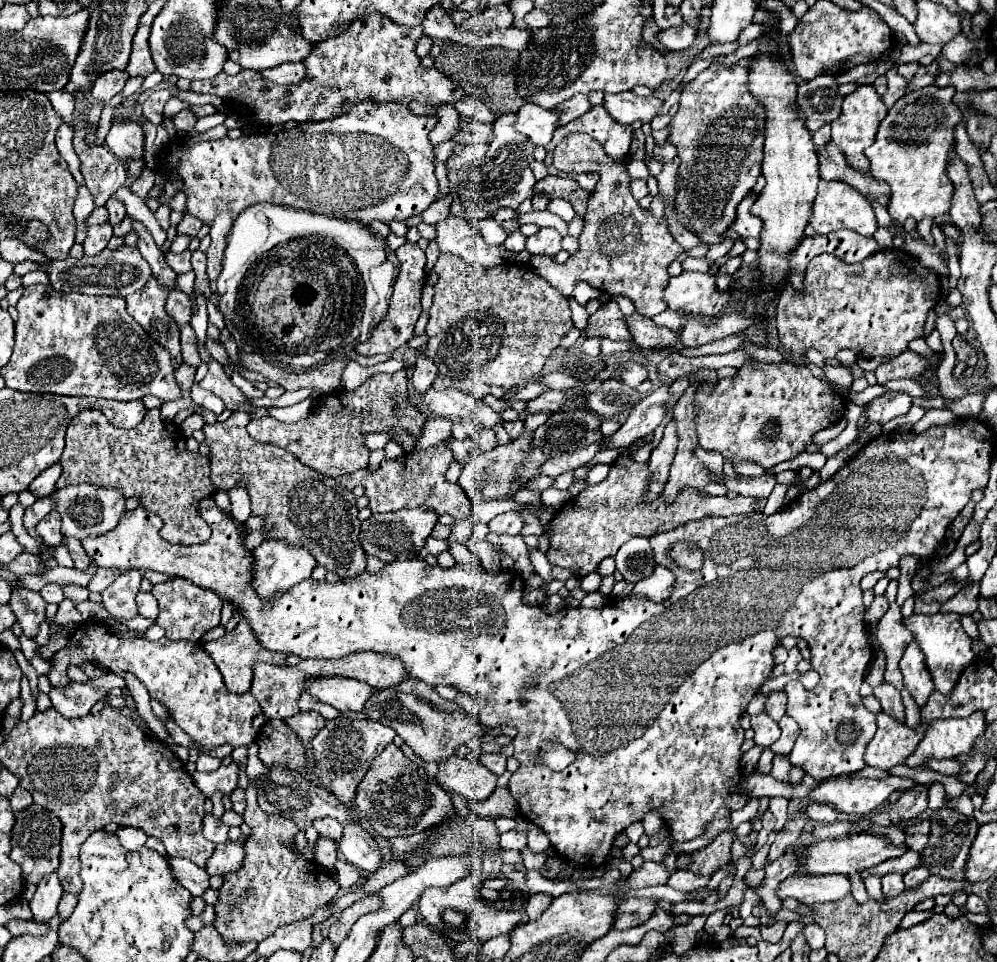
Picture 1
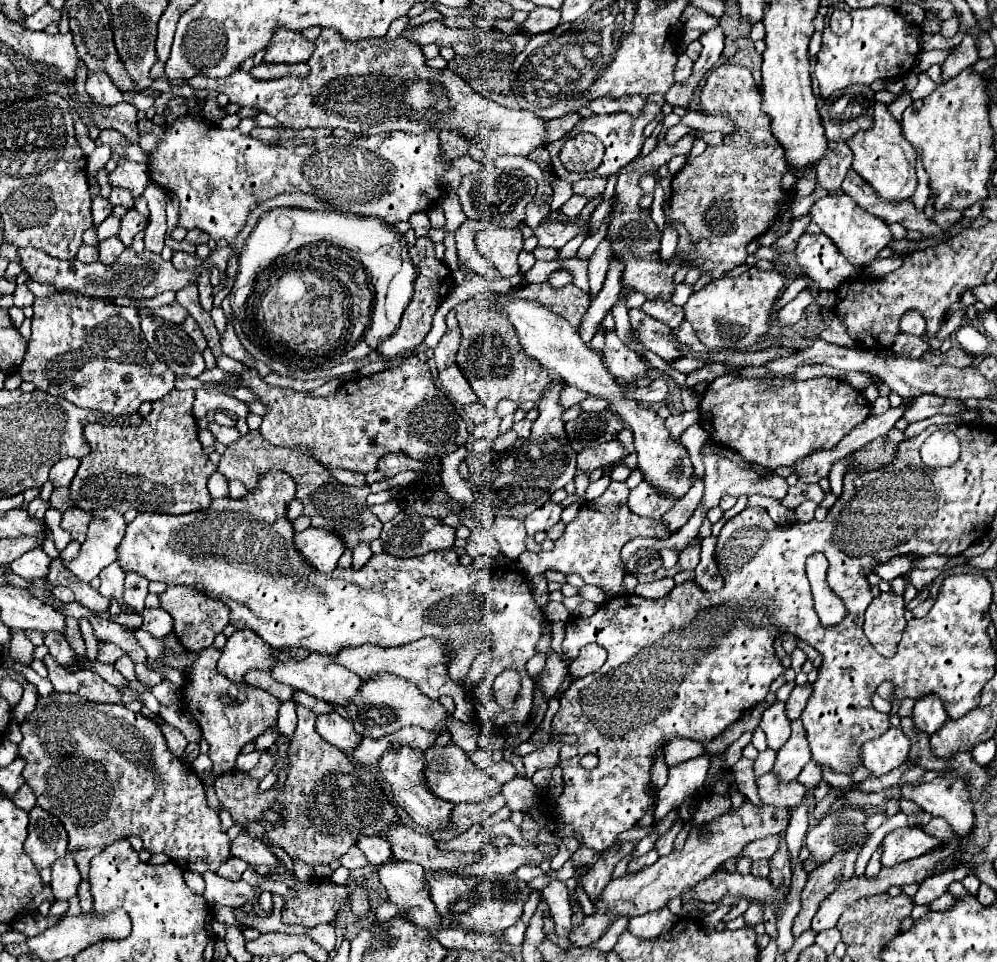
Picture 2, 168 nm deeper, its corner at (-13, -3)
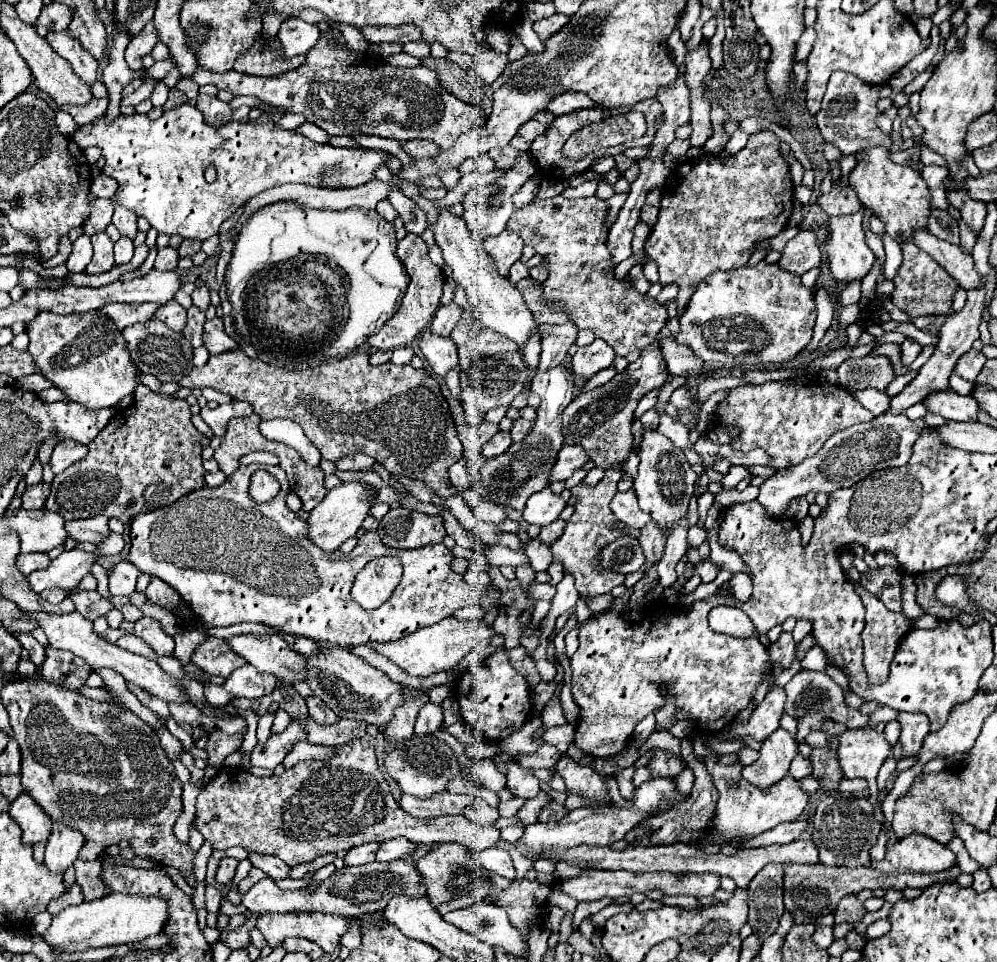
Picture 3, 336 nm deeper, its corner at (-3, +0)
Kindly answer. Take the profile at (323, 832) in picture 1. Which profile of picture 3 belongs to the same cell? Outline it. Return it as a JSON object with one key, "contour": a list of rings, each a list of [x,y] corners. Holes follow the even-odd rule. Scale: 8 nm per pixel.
{"contour":[[[391,839],[383,841],[381,849],[377,851],[377,861],[395,861],[395,859],[405,859],[407,855],[417,851],[417,843],[411,843],[407,839]]]}

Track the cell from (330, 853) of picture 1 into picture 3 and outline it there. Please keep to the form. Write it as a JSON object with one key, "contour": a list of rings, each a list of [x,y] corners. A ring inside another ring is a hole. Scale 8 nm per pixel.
{"contour":[[[371,841],[367,845],[359,845],[355,849],[349,849],[345,855],[345,865],[365,865],[375,861],[375,849],[379,849],[379,841]]]}

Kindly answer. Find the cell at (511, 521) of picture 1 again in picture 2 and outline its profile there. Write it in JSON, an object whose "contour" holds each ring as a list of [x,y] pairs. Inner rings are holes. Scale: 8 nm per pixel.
{"contour":[[[545,504],[541,508],[537,508],[533,514],[529,514],[525,518],[525,528],[527,528],[527,534],[533,536],[535,532],[539,530],[549,530],[559,518],[561,518],[561,506],[559,504]]]}

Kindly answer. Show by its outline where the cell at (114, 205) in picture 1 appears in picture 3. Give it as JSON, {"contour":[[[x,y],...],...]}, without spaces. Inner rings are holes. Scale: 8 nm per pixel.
{"contour":[[[99,173],[93,183],[91,183],[91,195],[93,197],[103,197],[103,199],[111,199],[117,193],[117,181],[113,177],[107,177],[105,173]]]}

